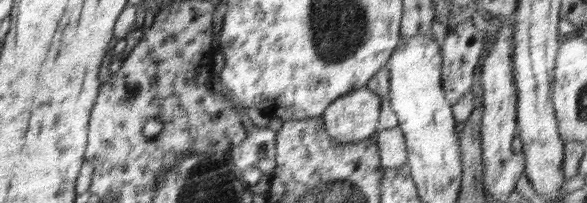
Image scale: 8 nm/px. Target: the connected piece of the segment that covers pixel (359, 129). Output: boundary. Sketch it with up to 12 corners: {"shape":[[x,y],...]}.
{"shape":[[365,86],[321,117],[328,142],[377,132],[381,96]]}

